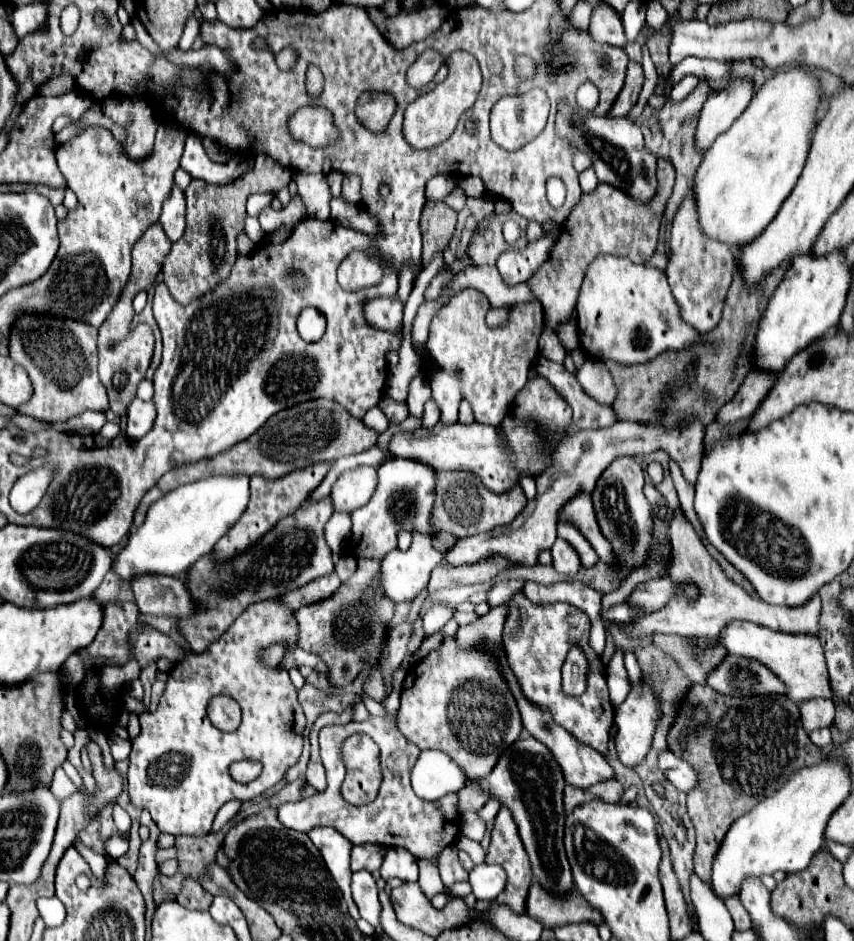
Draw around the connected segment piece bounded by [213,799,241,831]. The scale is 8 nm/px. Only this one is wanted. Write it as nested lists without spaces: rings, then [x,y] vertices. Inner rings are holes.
[[[227,801],[225,805],[223,805],[223,809],[217,813],[217,819],[215,819],[215,823],[213,823],[213,831],[219,831],[237,811],[239,811],[239,807],[241,807],[241,801]]]

